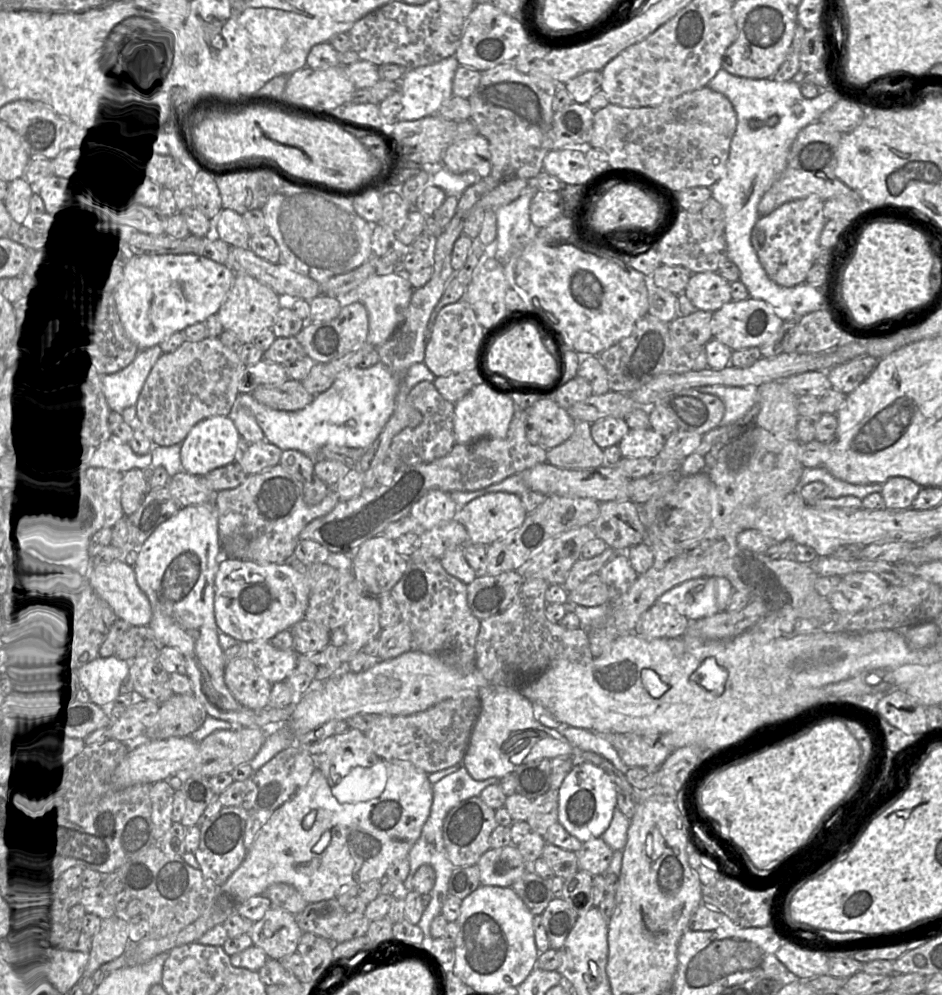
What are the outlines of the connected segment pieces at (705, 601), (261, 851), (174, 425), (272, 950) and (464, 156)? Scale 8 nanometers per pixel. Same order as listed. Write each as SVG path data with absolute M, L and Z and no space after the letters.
M703 577L685 581L661 595L658 603L674 607L691 623L719 612L716 578Z
M382 761L389 763L391 767L384 791L377 798L356 803L340 803L333 796L332 785L324 774L315 770L308 783L277 808L261 827L242 864L220 886L221 893L238 904L248 898L263 895L270 885L287 883L294 886L308 903L314 903L335 899L347 889L380 880L386 876L388 867L394 861L407 859L430 815L433 784L427 773L409 761Z
M295 336L276 338L263 353L263 358L252 366L243 366L237 353L226 348L217 337L199 342L184 341L173 352L159 356L135 406L119 414L133 431L141 430L153 446L181 444L198 422L213 416L228 416L239 393L251 394L260 385L280 385L290 379L282 363L305 358L305 351Z
M271 907L262 919L254 923L249 932L253 946L263 949L269 959L277 960L296 952L302 934L303 932L296 922L295 915L277 907Z
M475 134L453 143L442 157L442 165L453 173L474 171L480 179L490 176L491 155L487 139Z

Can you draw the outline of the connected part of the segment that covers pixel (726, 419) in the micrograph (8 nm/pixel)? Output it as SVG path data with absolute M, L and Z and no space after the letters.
M707 385L697 389L719 397L724 403L725 412L719 426L733 424L742 419L756 403L758 391L754 385L742 387Z

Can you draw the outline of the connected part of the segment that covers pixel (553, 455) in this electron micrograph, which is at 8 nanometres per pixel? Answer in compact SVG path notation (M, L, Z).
M577 422L575 431L565 442L547 451L547 462L571 470L603 466L604 450L593 440L591 425L588 422Z

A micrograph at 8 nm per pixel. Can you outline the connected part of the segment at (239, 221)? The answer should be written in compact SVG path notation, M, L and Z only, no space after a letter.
M221 209L215 219L210 220L206 236L218 238L230 247L248 248L249 233L242 216L229 209Z

